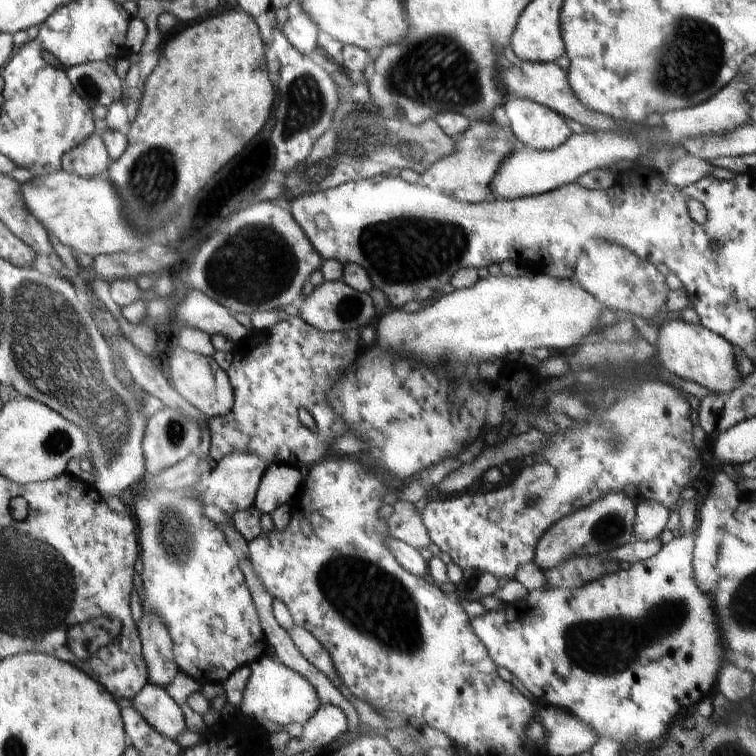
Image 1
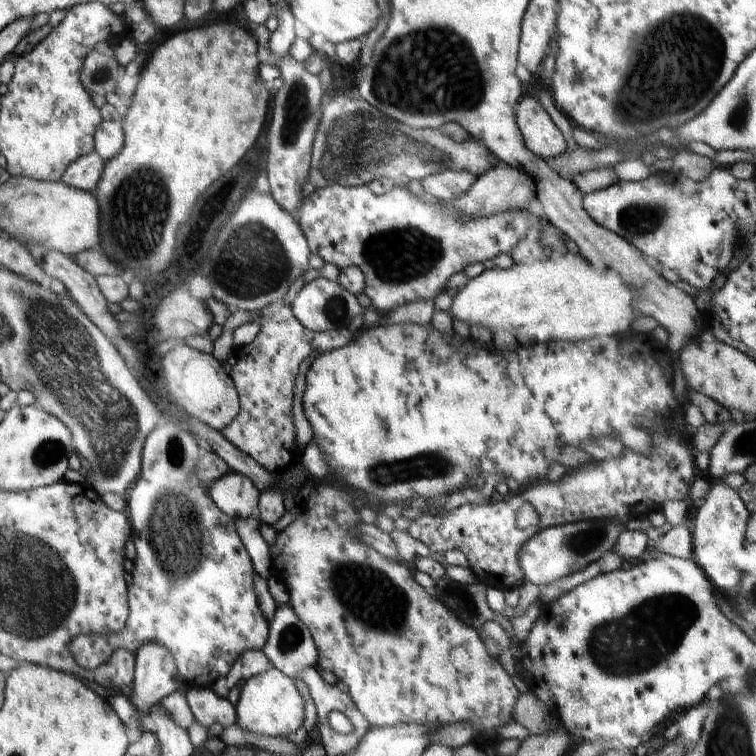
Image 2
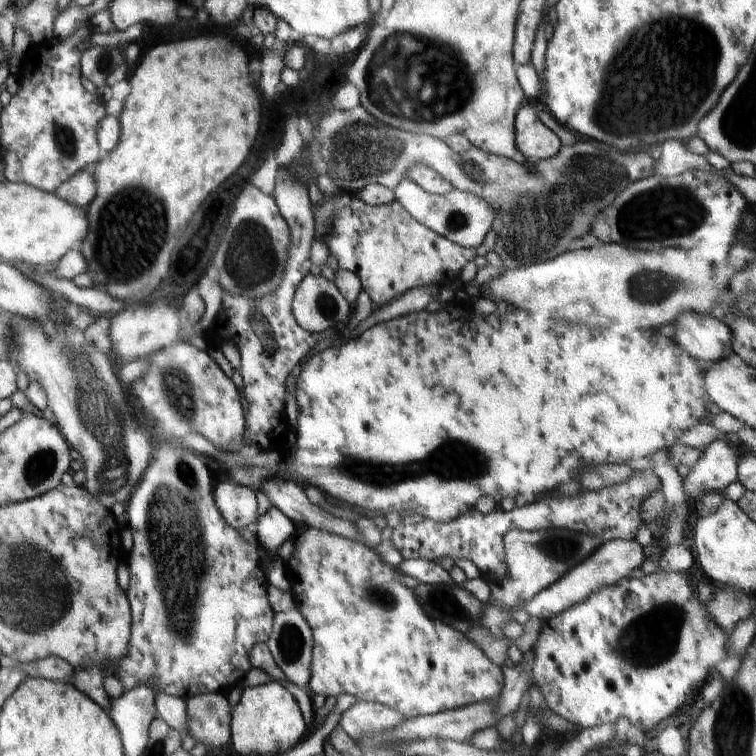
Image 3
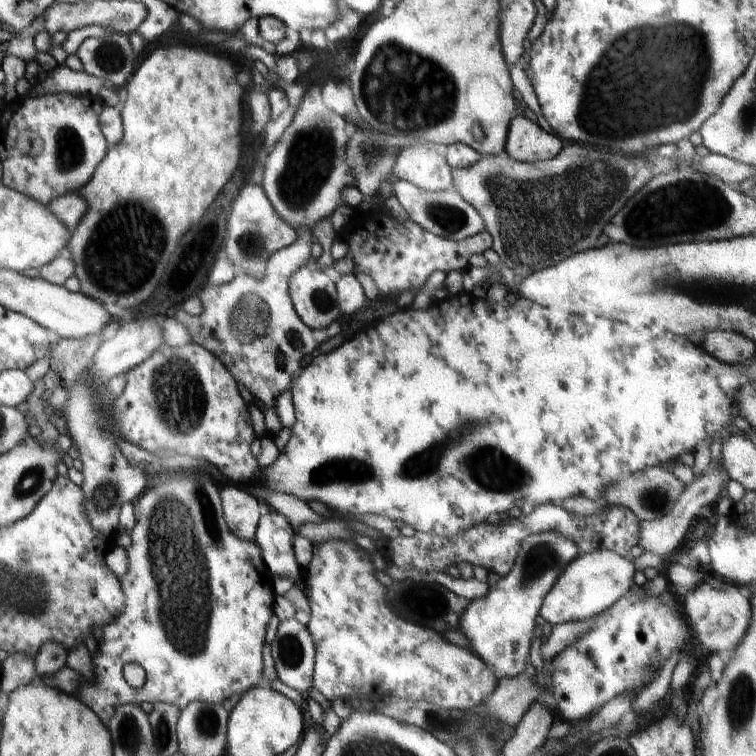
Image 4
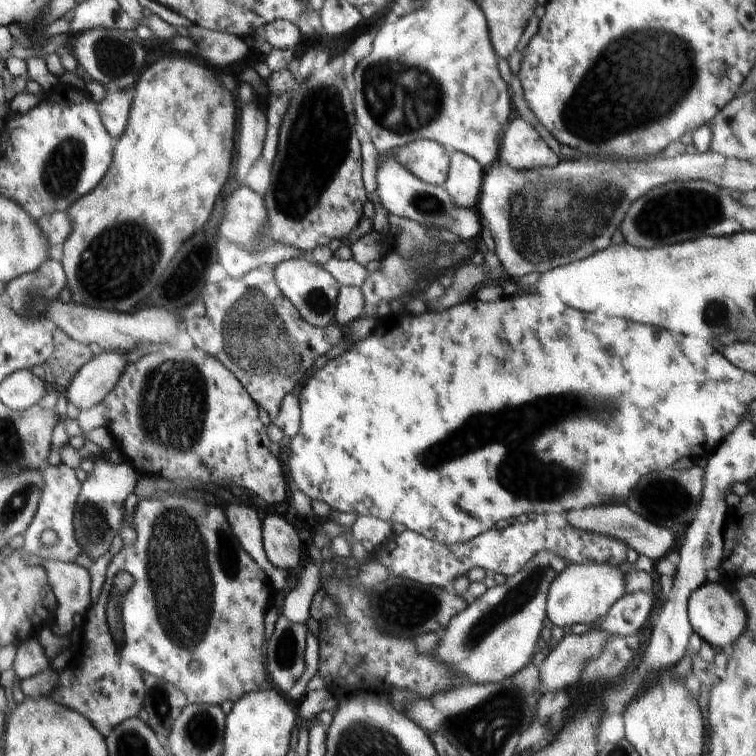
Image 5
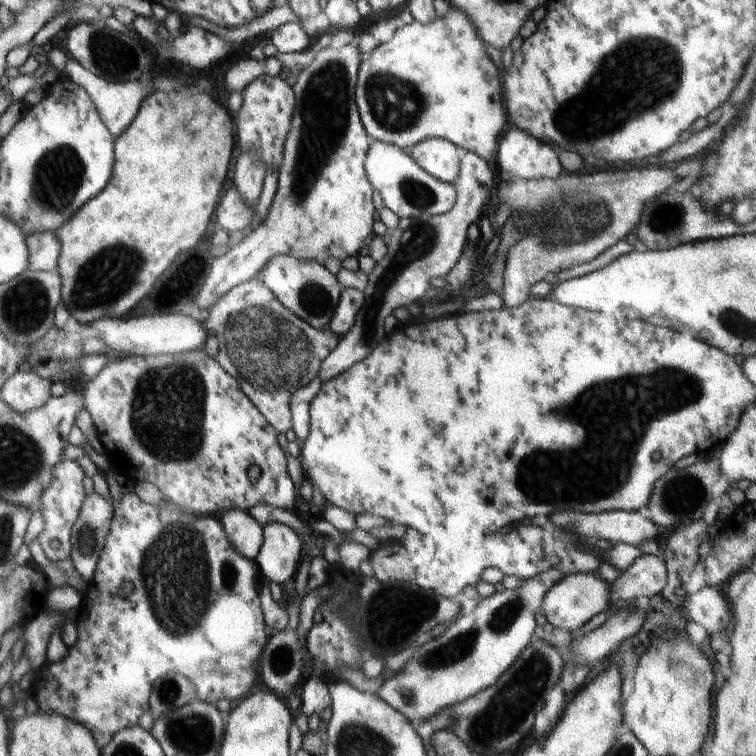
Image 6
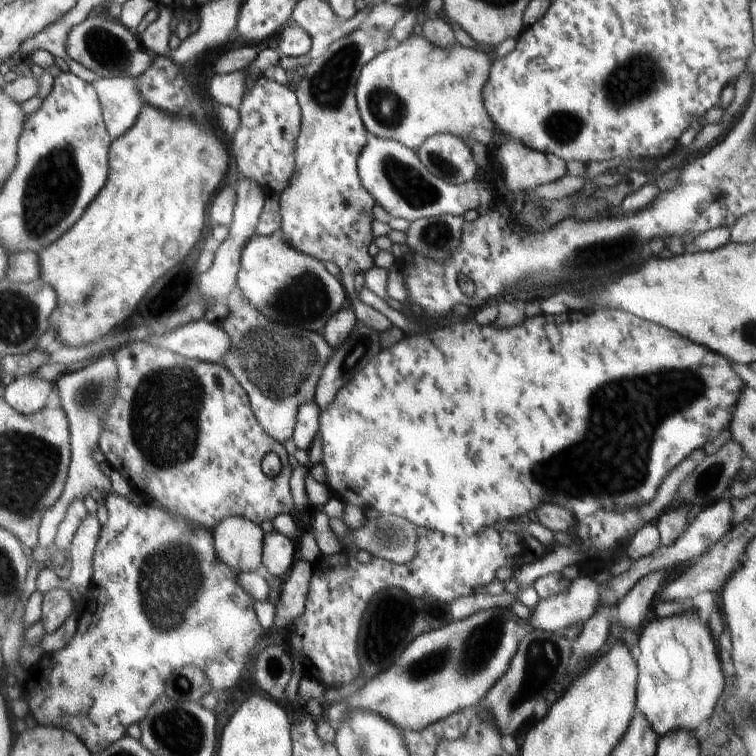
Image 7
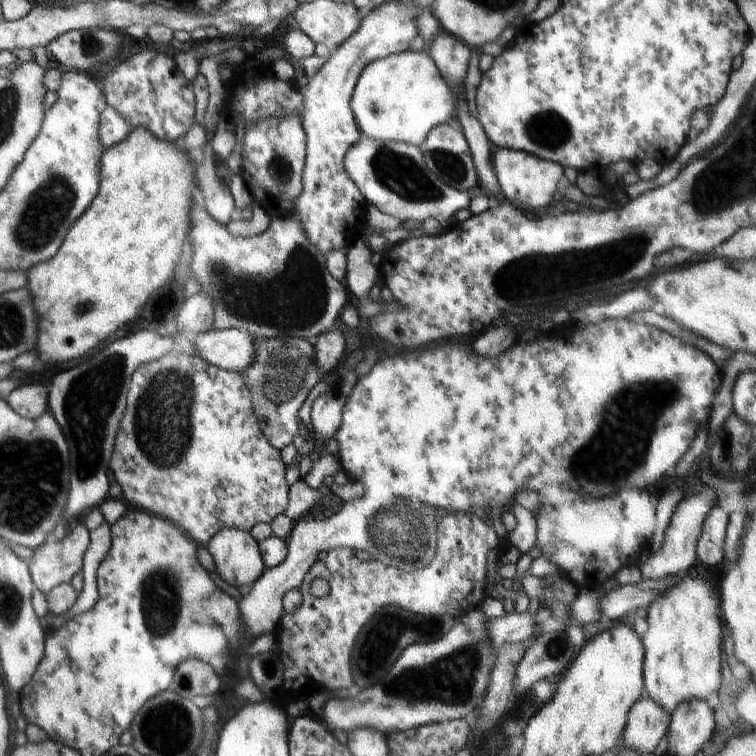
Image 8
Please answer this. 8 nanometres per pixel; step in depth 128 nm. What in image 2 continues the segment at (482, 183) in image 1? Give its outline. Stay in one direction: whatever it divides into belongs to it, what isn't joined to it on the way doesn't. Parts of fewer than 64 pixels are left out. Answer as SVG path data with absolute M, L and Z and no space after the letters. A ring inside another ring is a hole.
M446 171L425 176L420 184L424 187L428 196L448 200L459 197L463 192L466 192L476 178L478 177L466 173Z

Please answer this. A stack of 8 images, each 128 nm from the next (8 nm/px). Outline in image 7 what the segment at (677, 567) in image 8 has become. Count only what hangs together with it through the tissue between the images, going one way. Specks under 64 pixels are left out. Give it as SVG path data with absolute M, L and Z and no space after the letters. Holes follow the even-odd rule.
M655 570L646 576L643 576L636 582L636 584L628 591L624 600L617 604L618 612L620 614L620 622L628 628L636 628L644 614L647 615L648 604L654 598L656 590L661 587L665 580L665 571Z

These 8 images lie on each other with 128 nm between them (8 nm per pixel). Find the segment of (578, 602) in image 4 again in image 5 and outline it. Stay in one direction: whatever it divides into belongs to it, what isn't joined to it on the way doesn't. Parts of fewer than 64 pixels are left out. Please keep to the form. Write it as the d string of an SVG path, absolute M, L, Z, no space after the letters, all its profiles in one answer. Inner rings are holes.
M571 564L559 574L547 592L547 617L555 626L567 631L596 624L625 593L624 573L606 565Z

